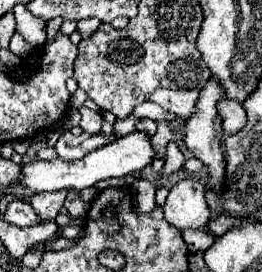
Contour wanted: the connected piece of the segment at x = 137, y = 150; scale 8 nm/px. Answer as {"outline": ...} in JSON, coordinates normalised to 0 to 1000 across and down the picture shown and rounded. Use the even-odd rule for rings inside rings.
{"outline":[[[515,482],[500,496],[477,496],[431,526],[408,526],[363,555],[347,555],[340,570],[324,570],[302,592],[248,592],[248,585],[202,585],[202,592],[118,592],[103,607],[88,607],[80,621],[80,658],[73,680],[111,688],[134,710],[156,702],[225,702],[225,695],[332,695],[355,688],[370,665],[393,658],[424,658],[424,651],[477,651],[492,636],[531,636],[538,621],[553,621],[561,607],[576,607],[576,592],[599,577],[584,533],[576,533],[576,504],[561,489]]]}

